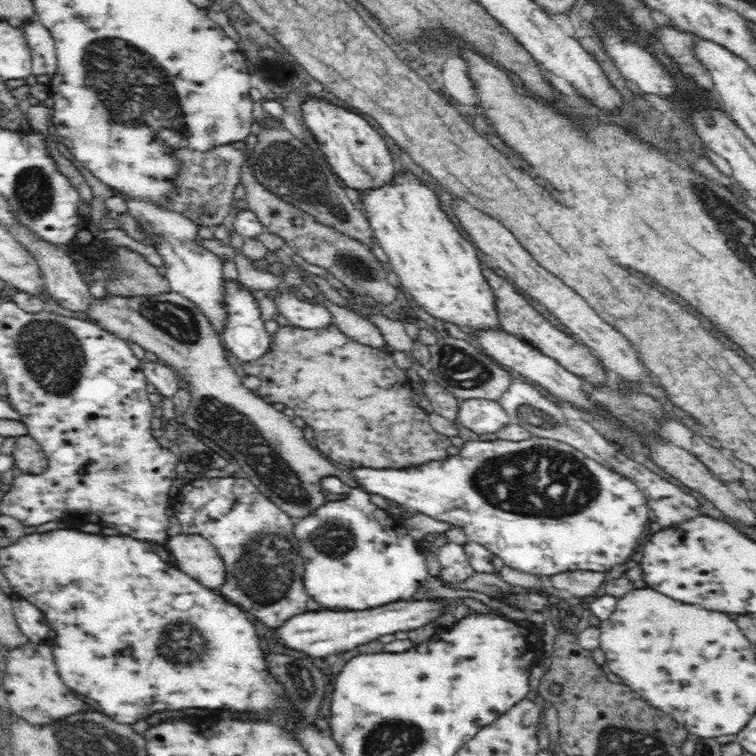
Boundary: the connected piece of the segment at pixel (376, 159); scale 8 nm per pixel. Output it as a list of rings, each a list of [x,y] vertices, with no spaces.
[[[306,102],[302,106],[302,116],[306,120],[306,126],[312,130],[316,138],[316,146],[324,152],[328,164],[338,174],[338,178],[346,184],[346,188],[366,192],[378,186],[386,186],[392,182],[394,176],[394,160],[382,140],[380,134],[376,134],[366,120],[360,116],[340,110],[326,102]]]

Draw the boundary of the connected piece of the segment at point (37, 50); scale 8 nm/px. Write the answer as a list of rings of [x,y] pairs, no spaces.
[[[38,18],[22,28],[22,32],[32,52],[32,74],[38,84],[52,84],[56,78],[56,44],[52,32]]]

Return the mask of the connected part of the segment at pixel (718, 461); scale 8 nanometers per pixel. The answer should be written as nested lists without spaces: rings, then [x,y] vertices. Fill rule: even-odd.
[[[696,434],[692,436],[692,454],[694,454],[702,464],[706,464],[706,466],[710,468],[710,474],[714,476],[714,480],[718,480],[718,482],[742,480],[742,474],[740,474],[740,470],[734,468],[732,460],[730,460],[724,452],[720,452],[720,450],[712,448],[710,444],[706,444],[706,442],[704,442],[702,438],[698,438]]]

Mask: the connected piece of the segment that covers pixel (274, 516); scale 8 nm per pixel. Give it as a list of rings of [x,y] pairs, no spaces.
[[[204,478],[204,480],[190,482],[172,500],[172,508],[182,524],[182,534],[208,538],[216,548],[216,552],[226,562],[228,576],[220,592],[232,604],[244,608],[246,612],[250,612],[250,616],[254,614],[274,630],[290,616],[306,612],[304,602],[308,602],[308,598],[302,588],[304,566],[302,566],[302,558],[298,556],[298,542],[292,532],[296,520],[292,520],[292,516],[280,510],[278,504],[272,502],[264,492],[260,492],[248,478]]]

